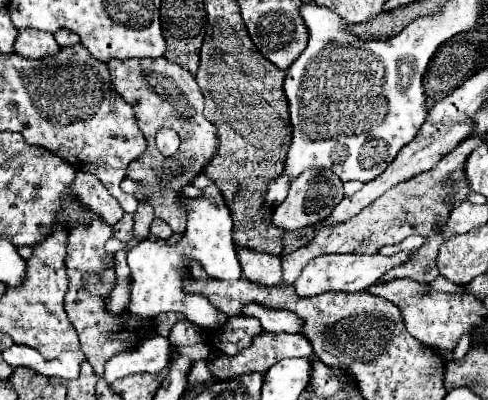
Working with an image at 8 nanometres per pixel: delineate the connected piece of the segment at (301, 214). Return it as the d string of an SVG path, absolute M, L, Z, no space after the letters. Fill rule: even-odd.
M308 169L292 183L292 187L288 191L288 197L282 201L282 205L278 205L272 211L270 221L272 221L272 225L282 227L284 231L298 233L302 227L308 227L312 223L318 223L318 221L326 219L332 213L332 209L342 201L342 197L344 197L342 181L332 171Z

